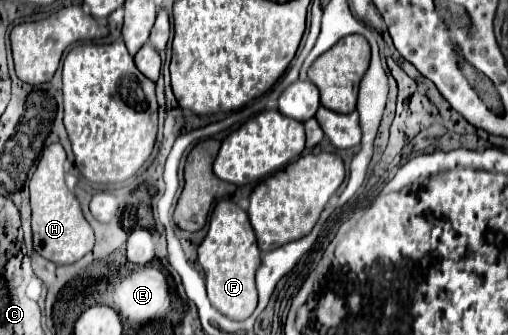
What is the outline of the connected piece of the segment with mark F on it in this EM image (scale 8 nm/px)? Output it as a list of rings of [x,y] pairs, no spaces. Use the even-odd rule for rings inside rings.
[[[218,201],[214,205],[208,235],[198,247],[198,263],[206,275],[210,303],[230,319],[248,319],[258,303],[254,273],[260,265],[260,249],[246,211],[242,211],[234,201]]]

